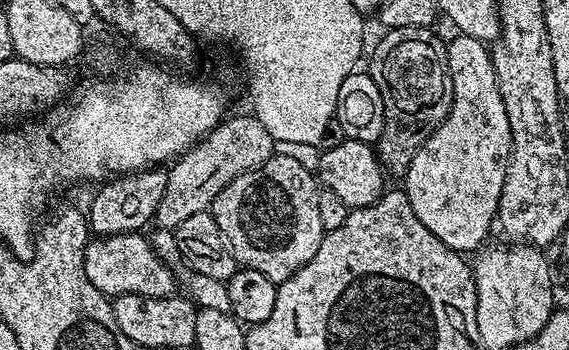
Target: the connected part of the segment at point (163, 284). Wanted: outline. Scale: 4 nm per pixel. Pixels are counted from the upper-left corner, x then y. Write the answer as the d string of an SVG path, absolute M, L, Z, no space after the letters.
M141 232L95 236L86 244L84 271L92 287L111 299L120 295L148 295L149 297L168 297L175 292L174 272L156 255L153 244L142 238Z

